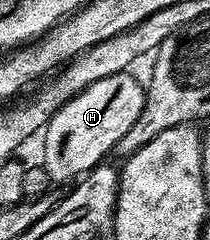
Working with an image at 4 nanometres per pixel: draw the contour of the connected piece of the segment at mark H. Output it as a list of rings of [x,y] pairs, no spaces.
[[[122,72],[114,73],[113,76],[105,79],[97,79],[97,83],[93,83],[88,89],[82,89],[76,97],[68,99],[47,121],[41,133],[41,138],[43,137],[41,164],[47,174],[51,176],[52,182],[71,180],[74,182],[76,179],[90,174],[95,166],[106,158],[103,156],[114,150],[116,143],[125,135],[125,131],[129,131],[129,127],[133,127],[133,123],[137,123],[143,110],[145,89],[142,84],[138,85],[133,78],[127,76],[131,75]]]

